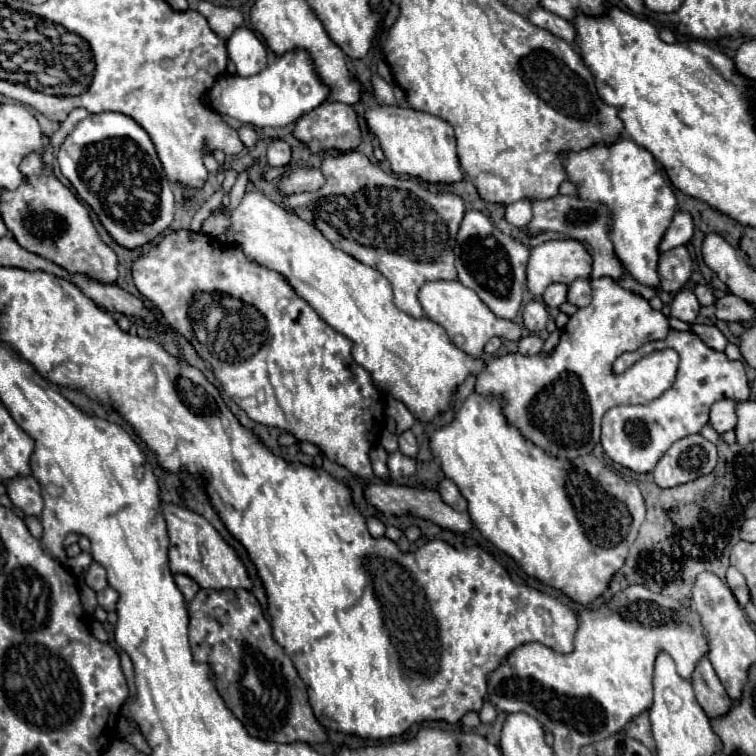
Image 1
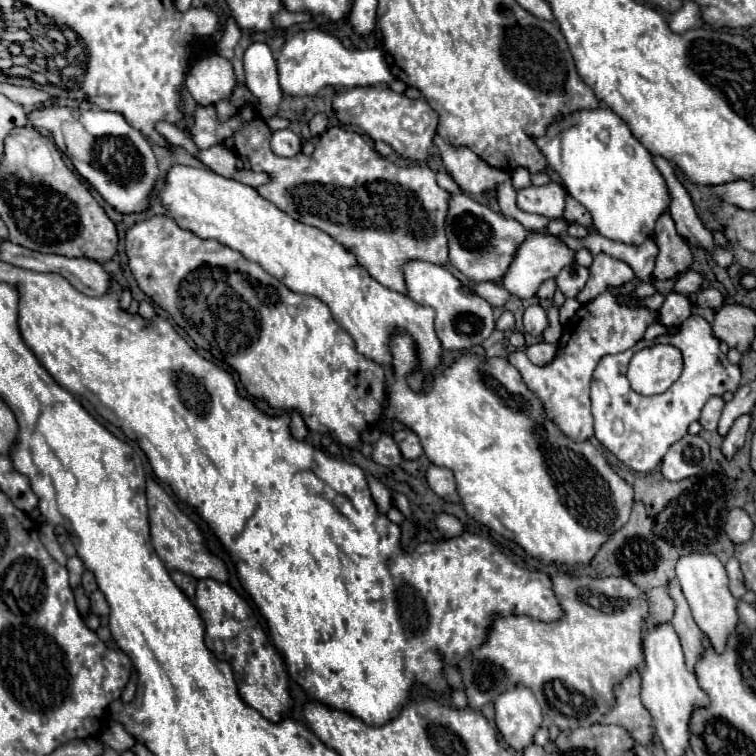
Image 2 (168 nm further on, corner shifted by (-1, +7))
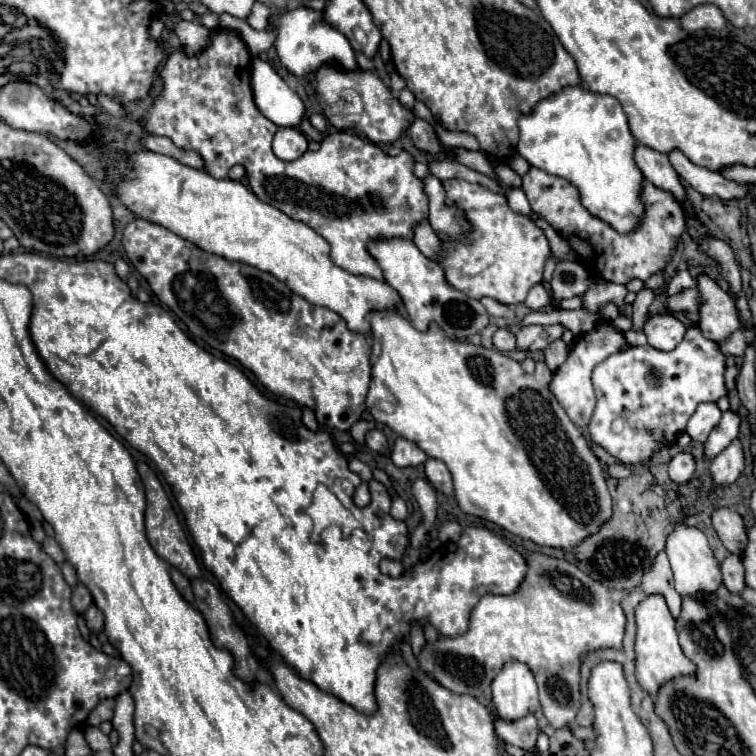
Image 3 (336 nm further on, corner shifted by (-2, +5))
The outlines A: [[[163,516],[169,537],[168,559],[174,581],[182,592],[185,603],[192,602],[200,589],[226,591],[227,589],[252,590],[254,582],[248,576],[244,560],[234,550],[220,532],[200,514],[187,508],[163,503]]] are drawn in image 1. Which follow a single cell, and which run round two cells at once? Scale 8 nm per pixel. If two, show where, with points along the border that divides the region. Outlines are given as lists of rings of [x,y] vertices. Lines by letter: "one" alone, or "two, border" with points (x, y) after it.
A: two, border (174, 575), (178, 572), (185, 573), (201, 588)

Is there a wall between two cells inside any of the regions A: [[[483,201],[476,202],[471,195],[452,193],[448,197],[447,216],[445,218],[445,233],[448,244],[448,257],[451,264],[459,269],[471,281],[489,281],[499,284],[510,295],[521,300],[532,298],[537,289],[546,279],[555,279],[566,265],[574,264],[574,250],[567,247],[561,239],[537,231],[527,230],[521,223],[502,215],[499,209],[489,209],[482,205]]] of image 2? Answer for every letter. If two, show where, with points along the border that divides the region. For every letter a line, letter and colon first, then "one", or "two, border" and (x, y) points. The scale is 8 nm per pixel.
A: two, border (529, 230), (516, 247), (510, 263), (499, 279), (499, 283)

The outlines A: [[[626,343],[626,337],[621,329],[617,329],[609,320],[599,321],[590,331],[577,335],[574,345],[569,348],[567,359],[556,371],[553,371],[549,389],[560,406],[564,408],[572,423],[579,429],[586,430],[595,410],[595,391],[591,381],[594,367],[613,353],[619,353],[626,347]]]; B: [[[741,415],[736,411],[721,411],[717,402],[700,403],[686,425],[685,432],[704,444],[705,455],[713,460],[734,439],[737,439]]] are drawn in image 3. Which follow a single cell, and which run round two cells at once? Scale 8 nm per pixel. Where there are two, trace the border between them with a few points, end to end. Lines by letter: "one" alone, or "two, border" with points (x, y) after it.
A: one
B: two, border (722, 412), (712, 428), (704, 444)

